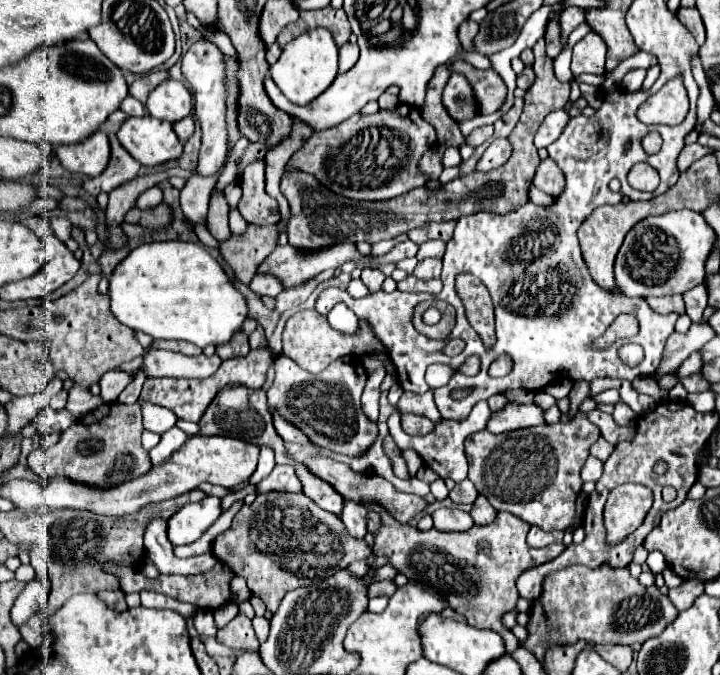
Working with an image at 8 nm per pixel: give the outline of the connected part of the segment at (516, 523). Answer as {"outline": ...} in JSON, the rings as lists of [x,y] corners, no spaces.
{"outline":[[[498,512],[496,522],[492,524],[472,526],[470,530],[454,536],[448,536],[448,532],[440,532],[436,528],[420,532],[408,524],[388,520],[374,534],[374,554],[386,556],[388,564],[410,582],[420,582],[434,590],[454,612],[464,614],[470,626],[498,632],[506,640],[506,650],[510,654],[520,642],[512,630],[504,626],[502,616],[516,608],[516,578],[528,568],[554,560],[564,550],[564,544],[530,548],[526,544],[528,530],[530,526],[524,520],[518,520],[518,516],[510,516],[508,512]]]}

